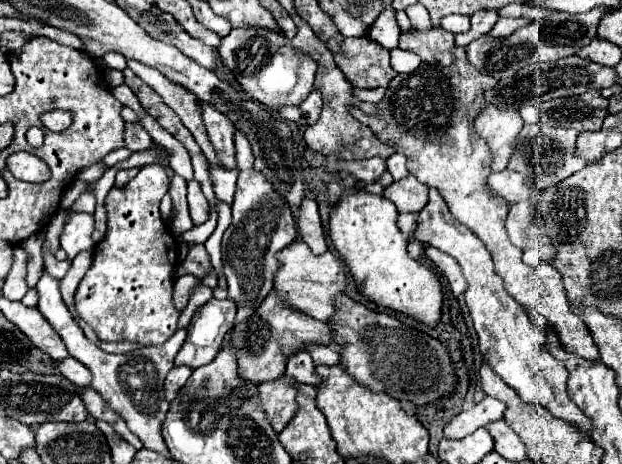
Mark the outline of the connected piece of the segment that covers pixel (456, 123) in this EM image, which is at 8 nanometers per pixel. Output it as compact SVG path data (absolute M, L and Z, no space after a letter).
M455 46L453 50L453 64L449 68L443 66L431 66L427 62L421 62L421 66L413 72L413 74L399 74L391 80L385 98L377 104L377 112L375 114L365 114L361 112L357 106L351 106L351 114L365 126L369 126L373 130L373 134L383 142L389 144L391 148L397 148L397 152L401 152L403 156L407 156L407 170L409 174L415 174L415 178L427 186L435 186L439 190L439 194L445 198L451 214L463 222L467 228L471 228L487 246L493 264L495 264L495 272L503 278L505 282L505 290L523 306L535 310L535 314L541 314L547 318L547 322L551 322L555 326L555 332L561 340L561 344L569 350L575 352L587 360L599 360L599 348L593 342L587 324L569 310L567 304L567 296L565 296L565 288L563 288L563 280L561 274L549 266L549 264L539 264L535 268L527 266L521 260L521 250L517 246L513 246L509 242L507 230L505 230L505 220L507 220L507 202L501 198L495 198L489 188L487 188L487 176L491 174L491 152L485 144L485 140L475 134L473 130L473 120L477 118L477 114L483 108L483 92L491 90L495 86L495 78L487 74L475 70L471 66L471 62L467 60L467 52L463 46Z

